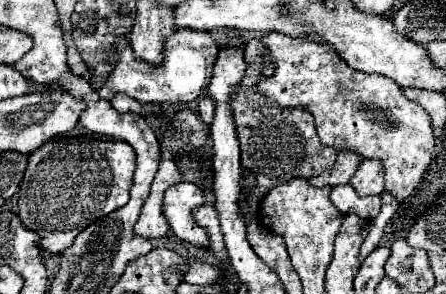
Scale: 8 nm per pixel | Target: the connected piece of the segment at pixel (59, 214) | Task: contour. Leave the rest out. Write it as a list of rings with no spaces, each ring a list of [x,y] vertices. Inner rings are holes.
[[[91,136],[47,142],[29,154],[29,164],[19,186],[19,220],[39,234],[39,248],[49,254],[67,250],[85,226],[121,208],[129,200],[135,172],[135,152],[127,142]]]

